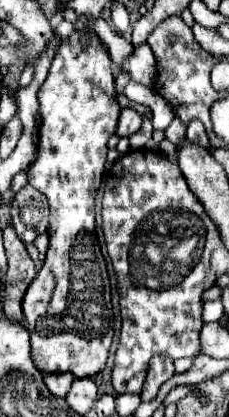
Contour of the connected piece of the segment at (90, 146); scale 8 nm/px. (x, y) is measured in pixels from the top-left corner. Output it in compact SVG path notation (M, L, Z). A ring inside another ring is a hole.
M75 30L69 38L59 42L47 80L39 90L41 126L37 158L25 172L29 184L41 194L45 194L51 206L49 250L45 256L45 264L23 298L23 314L25 326L31 334L33 362L43 374L69 372L75 378L95 376L101 372L109 356L109 346L113 338L113 312L107 266L95 234L95 194L101 186L101 178L105 172L107 140L115 134L119 112L121 106L117 102L115 92L115 72L111 68L107 48L103 46L97 34Z

